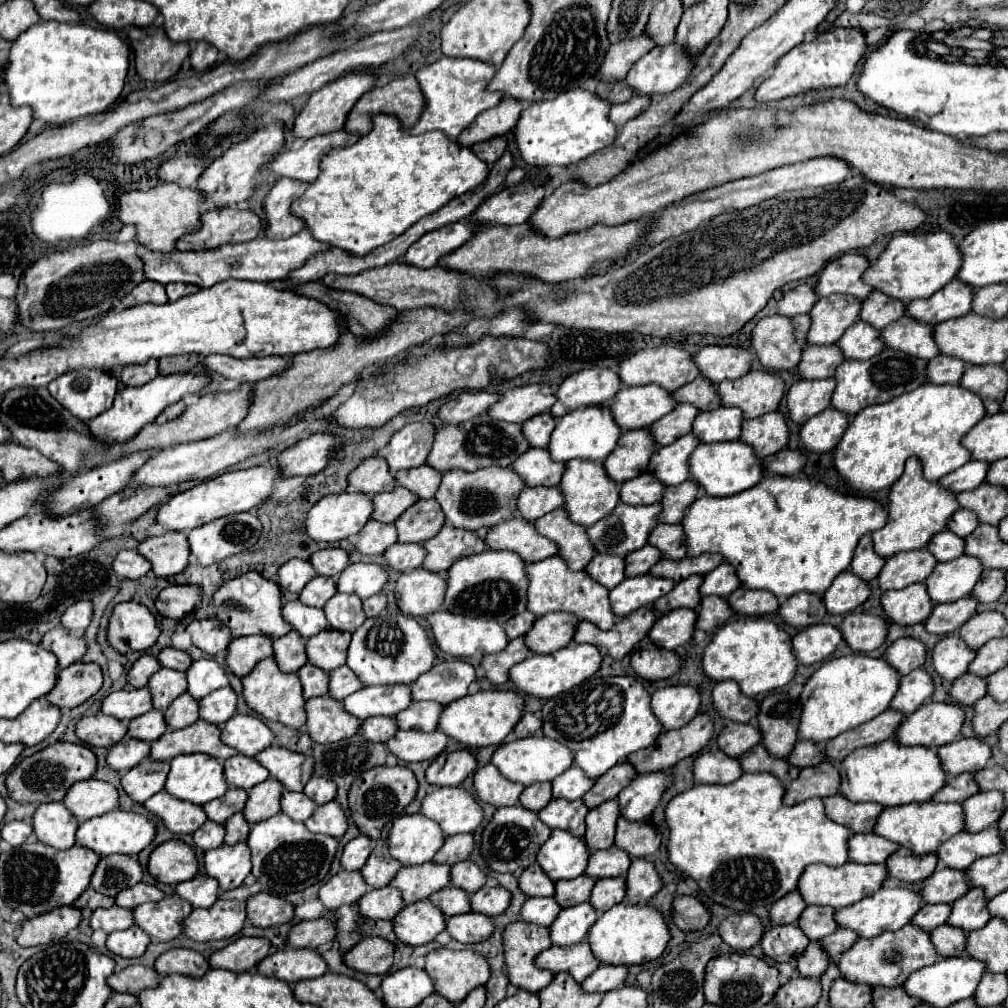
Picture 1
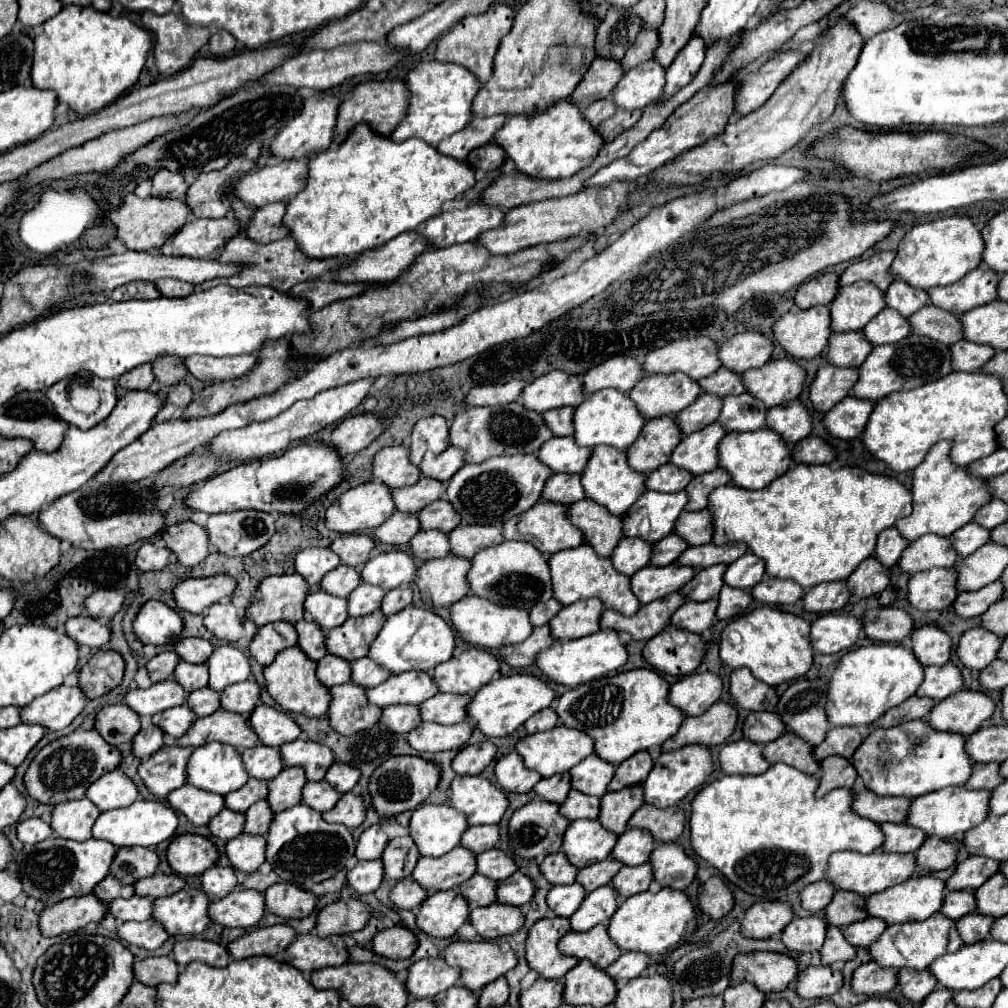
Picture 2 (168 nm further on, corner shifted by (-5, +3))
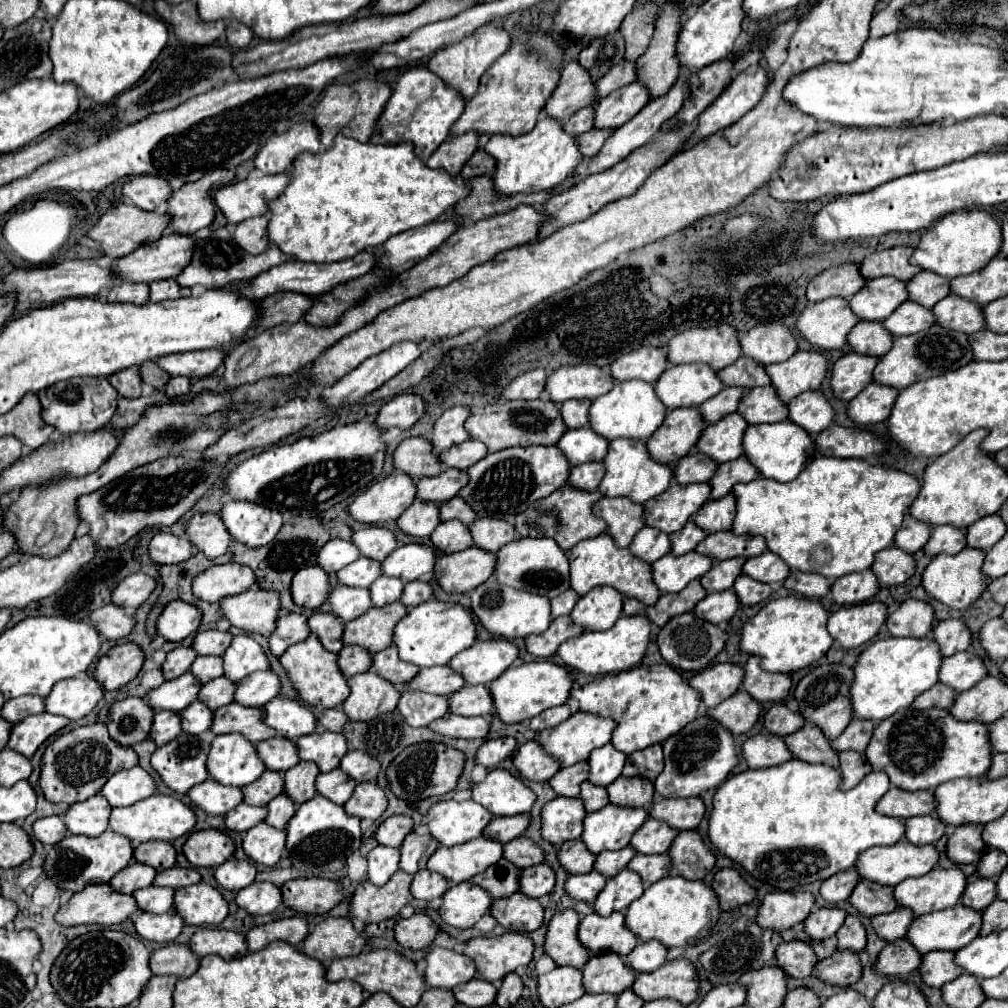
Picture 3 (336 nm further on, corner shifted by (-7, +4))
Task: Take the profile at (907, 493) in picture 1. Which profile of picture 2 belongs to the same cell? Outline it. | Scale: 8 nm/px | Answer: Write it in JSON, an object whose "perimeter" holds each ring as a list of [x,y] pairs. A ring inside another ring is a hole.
{"perimeter":[[[937,442],[927,458],[913,470],[913,512],[907,518],[901,518],[895,526],[909,540],[917,540],[923,534],[939,534],[951,536],[955,530],[973,520],[975,512],[991,502],[991,492],[987,490],[987,480],[981,480],[967,472],[967,468],[959,468],[949,458],[951,442]]]}

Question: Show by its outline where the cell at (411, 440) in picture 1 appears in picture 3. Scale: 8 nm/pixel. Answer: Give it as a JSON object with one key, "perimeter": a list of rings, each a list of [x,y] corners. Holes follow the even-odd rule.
{"perimeter":[[[453,407],[435,421],[435,425],[431,429],[431,437],[429,437],[433,455],[439,455],[445,449],[449,449],[451,445],[457,445],[457,443],[463,443],[465,439],[469,439],[469,435],[463,429],[463,423],[469,417],[469,413],[471,411],[465,407]]]}

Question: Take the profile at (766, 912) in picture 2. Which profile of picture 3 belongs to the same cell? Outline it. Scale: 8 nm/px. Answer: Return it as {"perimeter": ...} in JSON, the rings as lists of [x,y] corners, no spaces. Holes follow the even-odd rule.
{"perimeter":[[[789,891],[769,893],[765,895],[757,911],[757,925],[761,929],[771,931],[791,929],[811,913],[813,903],[815,897],[811,893],[789,893]]]}

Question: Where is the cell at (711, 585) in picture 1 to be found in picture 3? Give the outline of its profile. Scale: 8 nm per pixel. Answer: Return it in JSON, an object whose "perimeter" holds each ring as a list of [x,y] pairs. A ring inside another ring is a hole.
{"perimeter":[[[761,553],[743,565],[743,573],[761,583],[781,583],[789,575],[789,567],[775,553]]]}

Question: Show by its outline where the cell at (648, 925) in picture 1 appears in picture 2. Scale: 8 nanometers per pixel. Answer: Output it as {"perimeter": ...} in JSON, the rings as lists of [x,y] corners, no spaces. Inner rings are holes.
{"perimeter":[[[661,888],[659,892],[641,892],[629,896],[609,920],[609,936],[621,950],[645,952],[645,954],[665,954],[683,944],[689,936],[691,924],[695,920],[695,906],[685,894],[685,890]]]}

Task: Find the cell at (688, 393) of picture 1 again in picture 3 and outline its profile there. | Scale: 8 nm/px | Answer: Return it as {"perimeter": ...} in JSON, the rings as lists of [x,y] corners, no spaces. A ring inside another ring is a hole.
{"perimeter":[[[741,357],[739,361],[735,361],[733,365],[729,365],[727,369],[721,369],[717,373],[717,377],[723,381],[723,385],[727,387],[745,387],[745,389],[753,389],[753,387],[761,387],[761,385],[769,385],[769,377],[765,373],[765,369],[761,365],[757,365],[755,361]]]}

